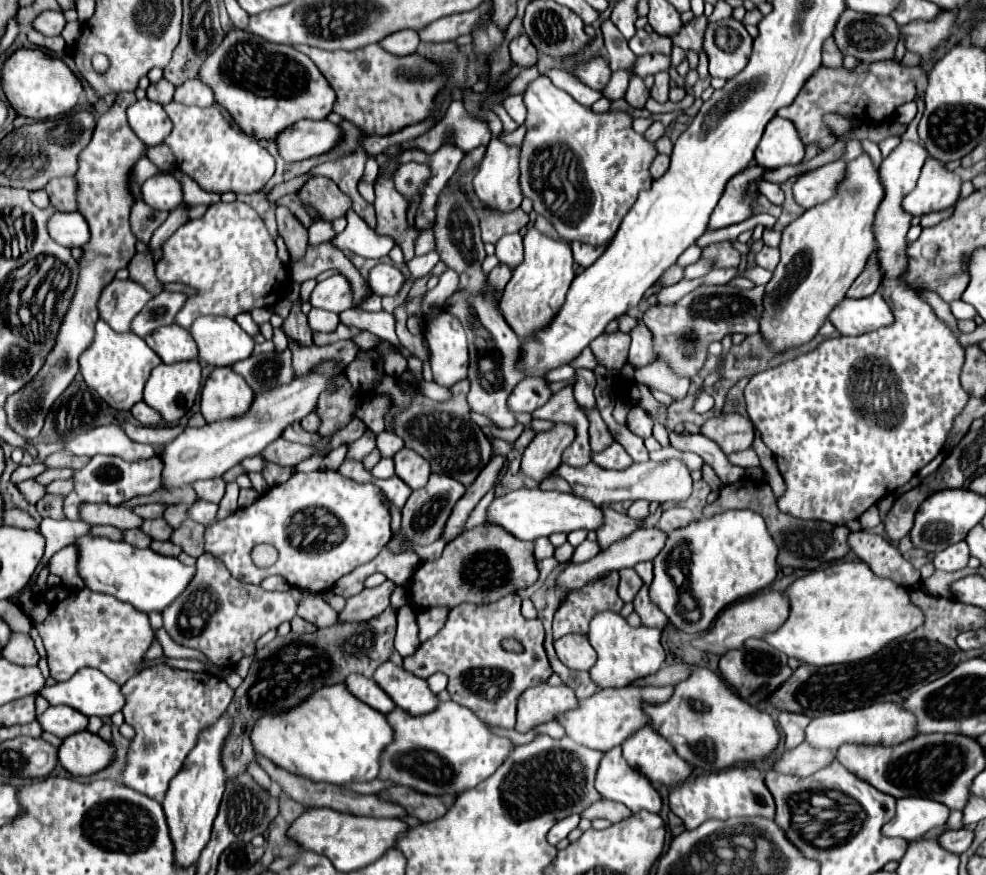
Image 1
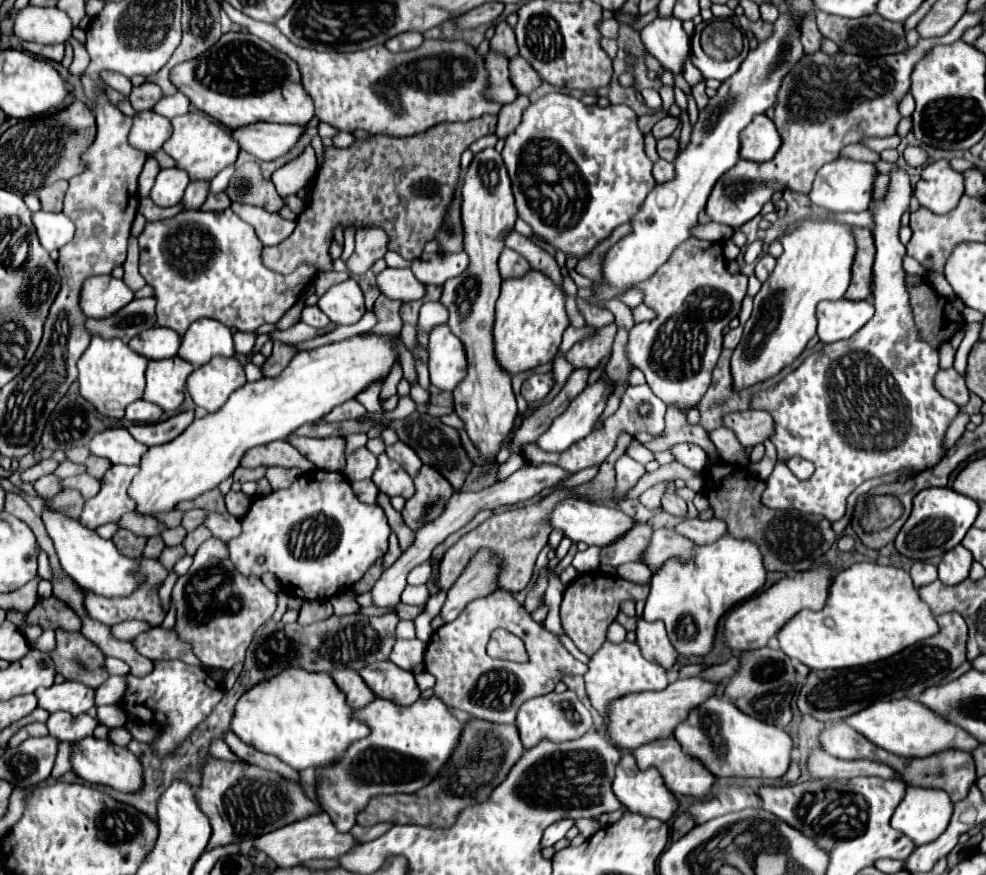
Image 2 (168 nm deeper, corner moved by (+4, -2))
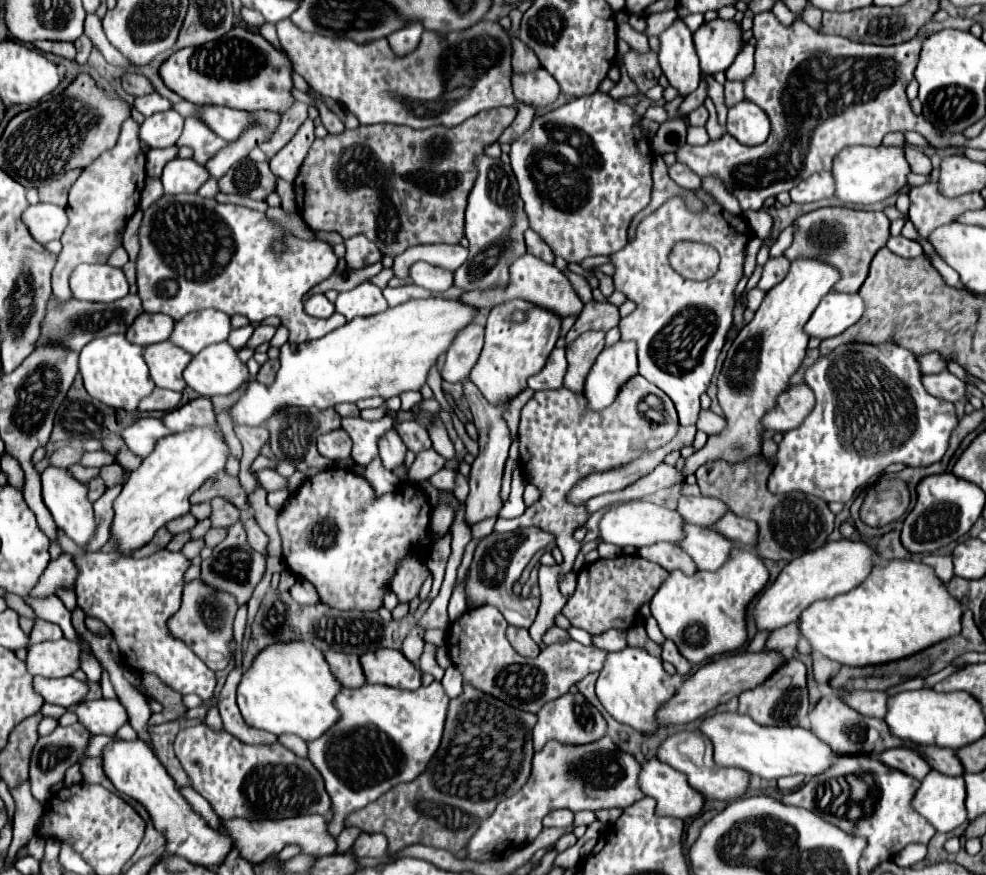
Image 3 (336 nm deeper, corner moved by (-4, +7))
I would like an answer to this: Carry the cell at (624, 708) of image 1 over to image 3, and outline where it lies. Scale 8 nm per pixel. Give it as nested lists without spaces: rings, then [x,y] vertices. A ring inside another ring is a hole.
[[[734,654],[734,656],[720,656],[714,662],[704,664],[698,668],[698,672],[688,674],[682,684],[678,686],[676,694],[670,698],[670,702],[664,702],[658,712],[656,712],[656,722],[660,726],[670,726],[670,724],[688,724],[694,722],[708,712],[712,712],[718,704],[728,702],[730,698],[738,696],[742,690],[750,690],[750,686],[756,686],[778,666],[778,658],[784,658],[782,654]]]

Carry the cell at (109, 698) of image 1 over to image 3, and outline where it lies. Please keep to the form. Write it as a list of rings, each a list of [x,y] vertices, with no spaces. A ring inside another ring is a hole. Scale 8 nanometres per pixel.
[[[74,676],[66,678],[34,678],[34,688],[42,694],[44,702],[70,708],[82,702],[88,694],[88,682],[80,682]]]

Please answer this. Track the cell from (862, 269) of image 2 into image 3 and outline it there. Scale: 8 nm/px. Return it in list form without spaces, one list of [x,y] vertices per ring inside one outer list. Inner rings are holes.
[[[820,208],[818,210],[818,236],[816,236],[814,246],[810,244],[808,238],[802,240],[804,238],[802,230],[808,230],[808,234],[810,234],[812,224],[808,224],[808,222],[798,224],[794,242],[784,252],[784,256],[788,260],[794,260],[802,254],[806,254],[810,258],[826,258],[826,262],[838,266],[838,270],[842,274],[842,278],[840,278],[838,286],[834,286],[834,290],[854,294],[864,284],[874,254],[882,246],[886,246],[886,242],[890,238],[890,220],[882,212],[866,212],[866,210],[852,210],[852,208]]]

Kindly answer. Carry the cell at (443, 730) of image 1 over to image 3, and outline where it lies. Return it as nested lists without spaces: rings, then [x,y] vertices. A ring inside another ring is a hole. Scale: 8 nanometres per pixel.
[[[436,680],[414,692],[378,684],[366,684],[362,690],[342,688],[342,694],[334,698],[342,722],[318,742],[308,742],[310,762],[322,774],[332,800],[330,832],[334,836],[344,830],[348,814],[374,802],[396,784],[412,782],[426,770],[442,742],[448,702],[450,698]]]

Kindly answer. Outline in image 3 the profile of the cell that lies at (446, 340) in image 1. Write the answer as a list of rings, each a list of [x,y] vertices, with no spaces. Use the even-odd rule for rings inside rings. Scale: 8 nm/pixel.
[[[470,324],[464,330],[460,330],[446,352],[442,378],[446,382],[464,382],[480,358],[482,346],[484,346],[484,326]]]

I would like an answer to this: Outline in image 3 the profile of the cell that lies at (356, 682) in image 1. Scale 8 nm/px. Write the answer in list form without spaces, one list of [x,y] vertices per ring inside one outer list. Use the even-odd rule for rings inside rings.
[[[330,650],[330,654],[324,654],[324,656],[330,668],[334,670],[334,676],[342,682],[342,686],[362,688],[366,684],[366,676],[356,654],[334,654]]]

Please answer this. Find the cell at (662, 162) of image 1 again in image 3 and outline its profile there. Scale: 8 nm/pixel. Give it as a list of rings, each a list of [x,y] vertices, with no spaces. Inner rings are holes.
[[[674,162],[672,166],[668,166],[668,176],[682,188],[688,188],[688,190],[700,190],[702,188],[702,178],[698,178],[698,174],[694,174],[682,162]]]

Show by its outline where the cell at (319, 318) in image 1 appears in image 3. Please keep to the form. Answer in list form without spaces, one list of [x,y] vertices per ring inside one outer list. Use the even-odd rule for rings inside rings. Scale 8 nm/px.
[[[314,294],[304,310],[310,314],[310,316],[316,316],[316,318],[330,318],[334,314],[334,304],[324,296],[324,294]]]

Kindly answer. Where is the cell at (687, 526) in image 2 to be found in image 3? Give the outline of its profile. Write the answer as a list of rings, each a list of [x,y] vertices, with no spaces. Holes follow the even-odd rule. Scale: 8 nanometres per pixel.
[[[726,512],[718,522],[714,522],[712,526],[718,534],[722,534],[724,538],[730,538],[734,544],[742,544],[742,546],[750,546],[754,548],[754,534],[758,532],[754,526],[754,522],[750,522],[748,518],[736,516],[734,512]]]

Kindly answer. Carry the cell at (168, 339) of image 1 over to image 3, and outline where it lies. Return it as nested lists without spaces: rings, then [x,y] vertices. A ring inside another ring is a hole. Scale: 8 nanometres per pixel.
[[[144,312],[142,318],[138,318],[138,322],[134,322],[134,326],[130,326],[126,336],[130,342],[134,342],[138,346],[150,346],[150,344],[168,340],[172,330],[174,330],[174,320],[170,316]]]

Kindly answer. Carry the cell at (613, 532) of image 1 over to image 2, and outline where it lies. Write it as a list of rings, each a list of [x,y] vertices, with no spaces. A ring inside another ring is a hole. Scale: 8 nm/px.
[[[638,523],[622,539],[602,549],[602,563],[622,565],[622,563],[642,563],[642,555],[650,543],[652,529],[648,523]]]

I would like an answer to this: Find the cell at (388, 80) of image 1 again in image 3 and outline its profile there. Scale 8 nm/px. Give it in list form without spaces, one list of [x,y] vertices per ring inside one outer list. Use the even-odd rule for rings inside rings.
[[[288,18],[276,22],[276,32],[282,48],[288,58],[294,62],[294,70],[310,84],[310,88],[318,94],[330,96],[344,104],[350,112],[354,112],[360,124],[406,124],[410,128],[422,130],[430,126],[458,126],[470,116],[492,110],[498,106],[514,106],[516,96],[510,86],[512,66],[510,66],[510,36],[496,22],[478,22],[466,30],[438,34],[424,32],[418,48],[406,56],[398,56],[392,52],[386,38],[368,44],[356,44],[350,40],[332,40],[320,34],[306,34],[298,30]]]

